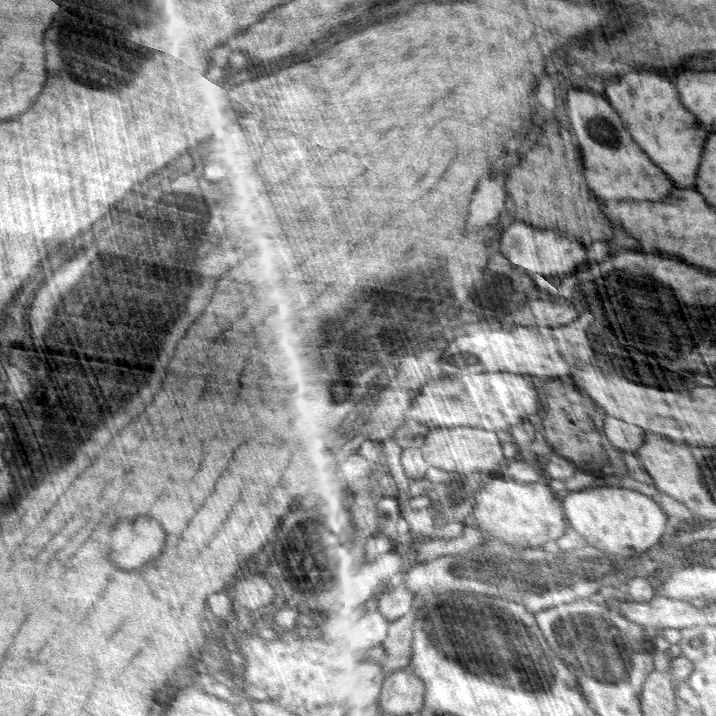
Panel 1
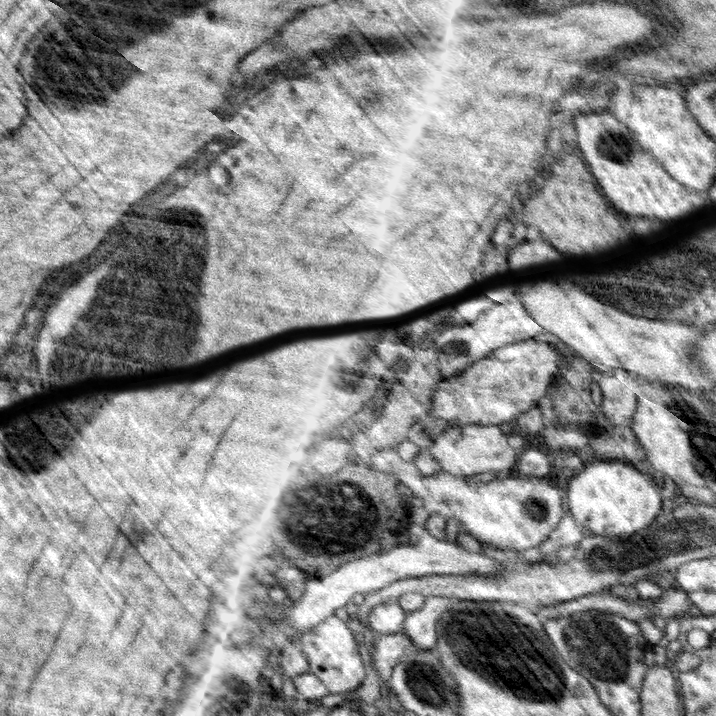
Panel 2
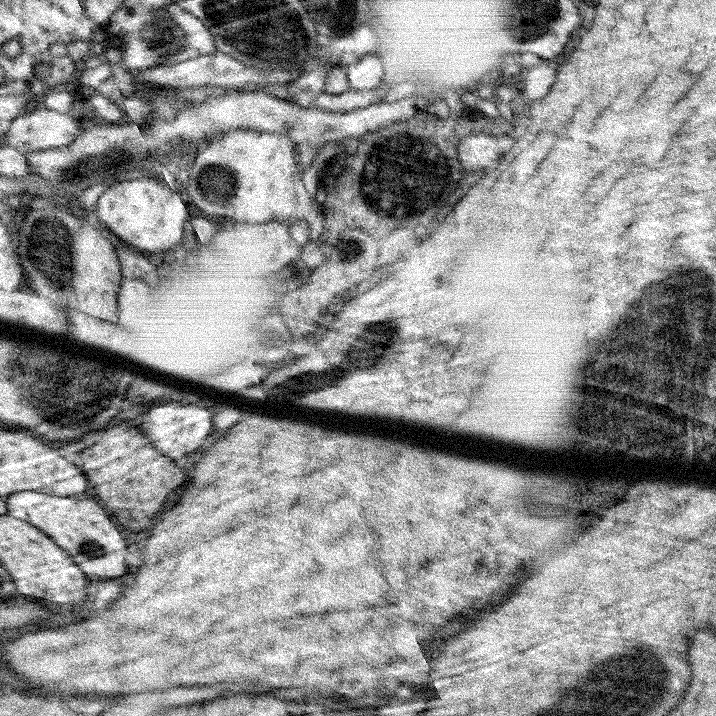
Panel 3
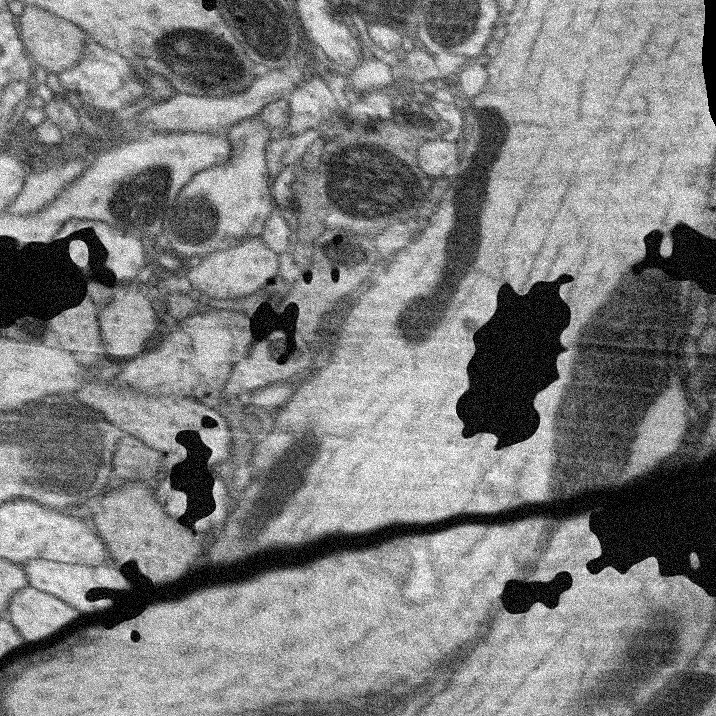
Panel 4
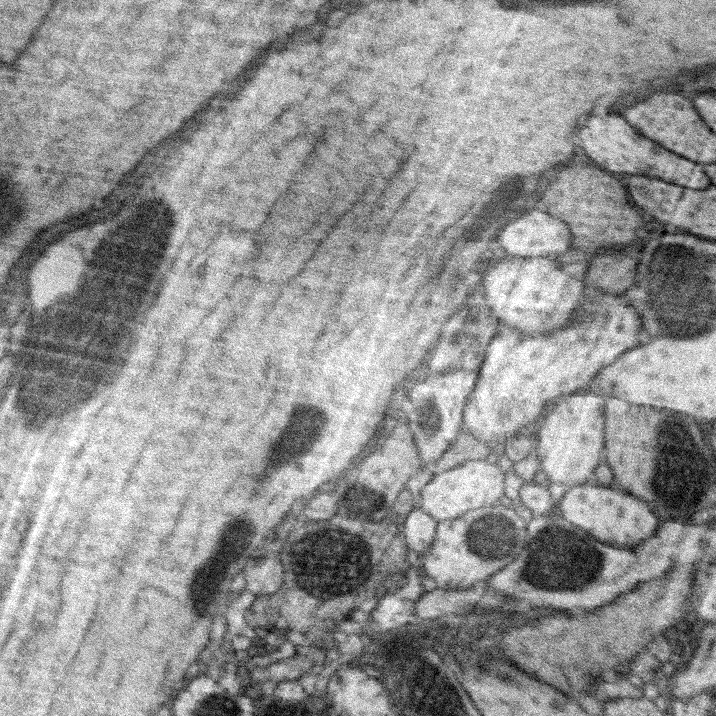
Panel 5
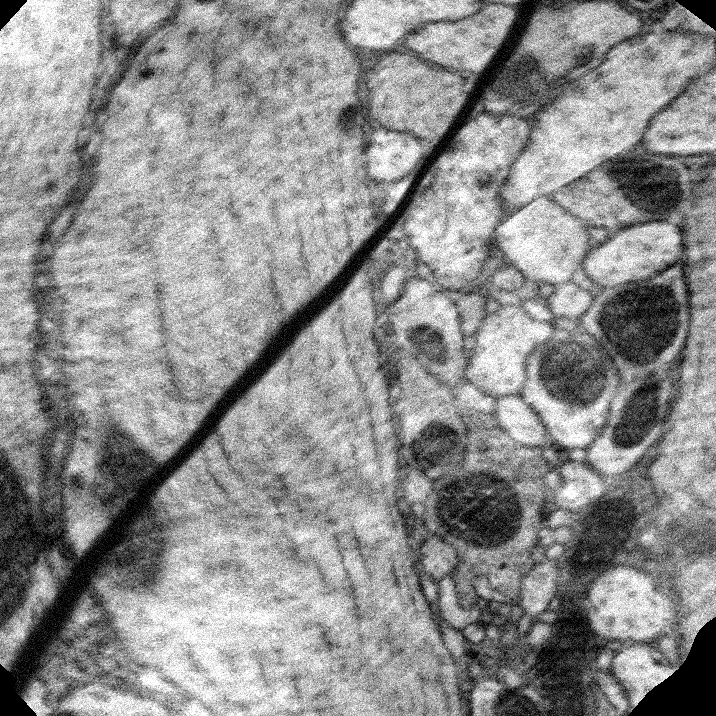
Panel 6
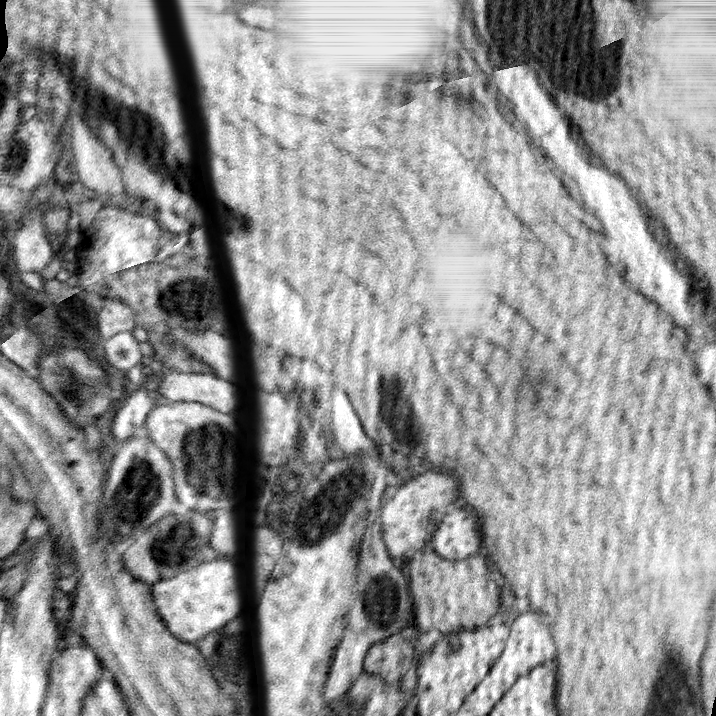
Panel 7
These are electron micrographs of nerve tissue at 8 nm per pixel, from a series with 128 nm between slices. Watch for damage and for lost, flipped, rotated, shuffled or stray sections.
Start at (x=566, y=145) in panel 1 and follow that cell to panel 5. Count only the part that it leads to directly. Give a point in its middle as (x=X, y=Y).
(x=593, y=202)

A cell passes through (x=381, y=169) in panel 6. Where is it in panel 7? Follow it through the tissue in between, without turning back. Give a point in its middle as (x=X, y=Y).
(x=457, y=537)

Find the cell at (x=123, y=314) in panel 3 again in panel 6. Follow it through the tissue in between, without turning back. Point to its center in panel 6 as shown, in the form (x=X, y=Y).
(x=545, y=241)

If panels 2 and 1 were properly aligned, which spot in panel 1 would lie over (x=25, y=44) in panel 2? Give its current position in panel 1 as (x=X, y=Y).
(x=52, y=15)

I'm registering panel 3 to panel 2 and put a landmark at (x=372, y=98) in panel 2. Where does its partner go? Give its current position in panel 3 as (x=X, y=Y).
(x=319, y=634)

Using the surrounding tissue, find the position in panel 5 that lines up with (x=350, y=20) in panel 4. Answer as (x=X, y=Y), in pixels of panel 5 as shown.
(x=325, y=708)

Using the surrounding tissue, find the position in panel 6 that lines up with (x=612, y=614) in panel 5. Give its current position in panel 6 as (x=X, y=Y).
(x=707, y=321)

